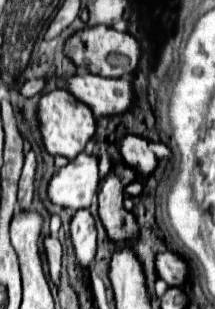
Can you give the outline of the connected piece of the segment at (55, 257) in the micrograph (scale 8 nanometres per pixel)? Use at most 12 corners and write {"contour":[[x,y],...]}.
{"contour":[[58,238],[44,240],[50,278],[60,286],[62,244]]}

